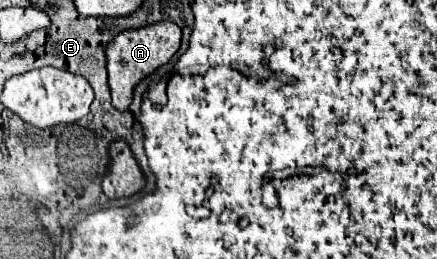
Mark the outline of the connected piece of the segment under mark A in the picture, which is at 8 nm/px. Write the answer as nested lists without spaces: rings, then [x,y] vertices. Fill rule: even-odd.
[[[155,23],[153,27],[141,27],[133,31],[123,31],[117,35],[107,47],[107,71],[109,71],[109,87],[113,97],[113,107],[121,113],[129,111],[133,101],[133,89],[149,77],[159,67],[167,65],[171,57],[179,51],[181,45],[181,29],[175,23]]]

